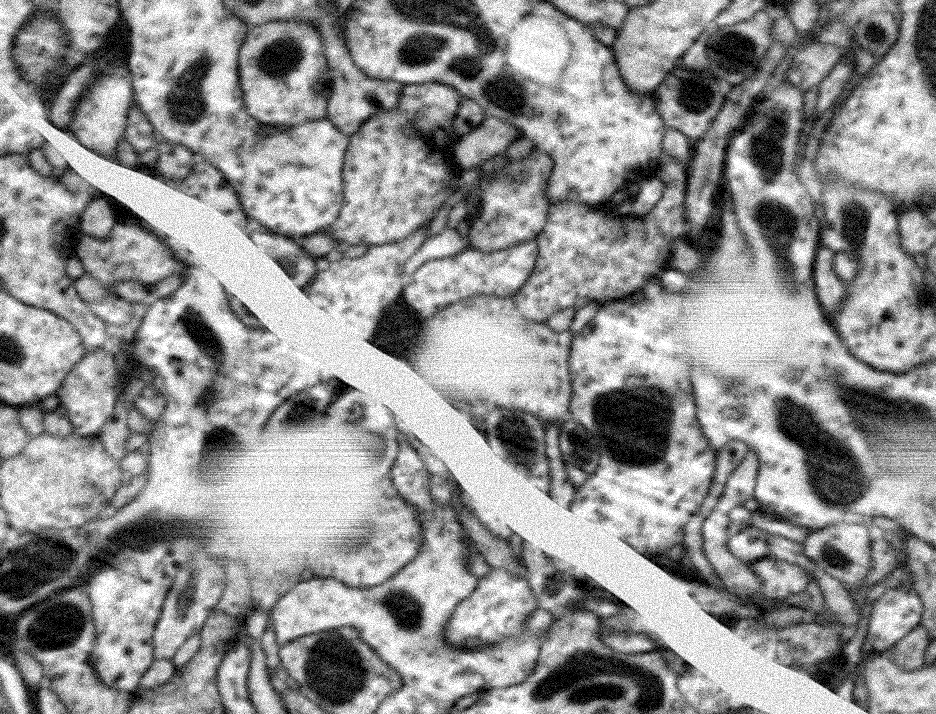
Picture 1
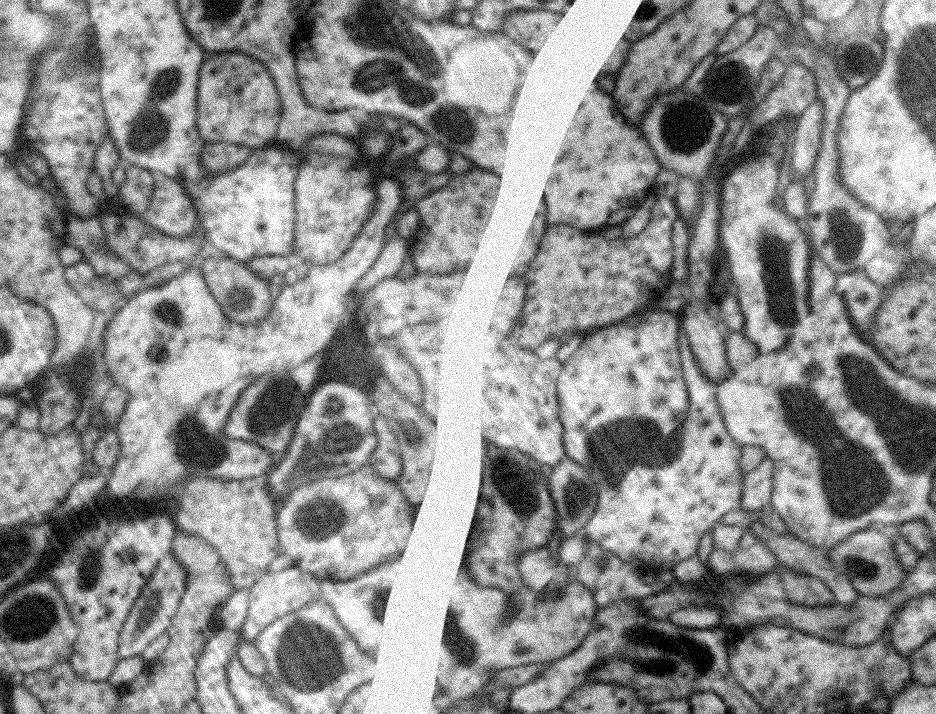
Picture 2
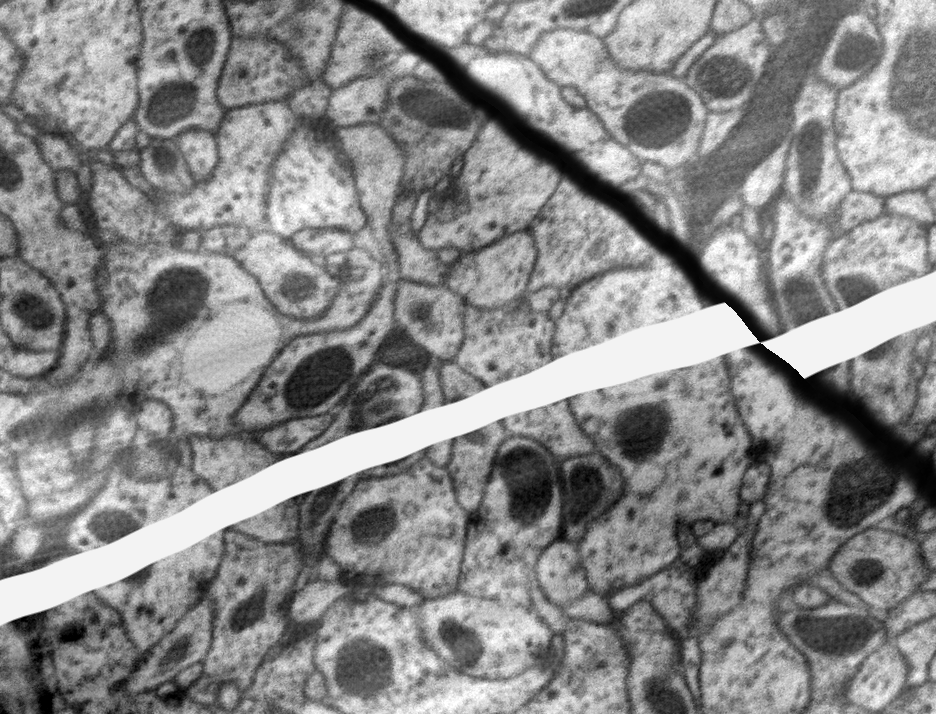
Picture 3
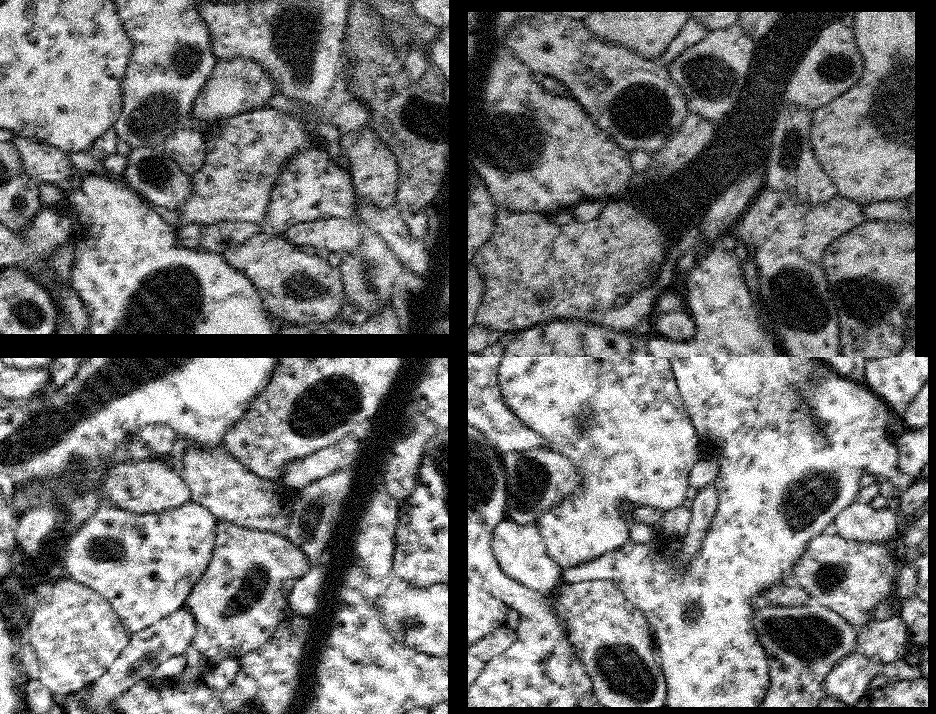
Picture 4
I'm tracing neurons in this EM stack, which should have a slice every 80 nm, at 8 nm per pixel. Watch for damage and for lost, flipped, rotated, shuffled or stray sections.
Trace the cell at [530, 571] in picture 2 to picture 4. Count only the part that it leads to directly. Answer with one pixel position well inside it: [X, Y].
[524, 557]

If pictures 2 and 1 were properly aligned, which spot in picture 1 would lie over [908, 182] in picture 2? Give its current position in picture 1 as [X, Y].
[916, 157]

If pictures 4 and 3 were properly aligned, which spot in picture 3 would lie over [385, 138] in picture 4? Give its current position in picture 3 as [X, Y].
[381, 128]

